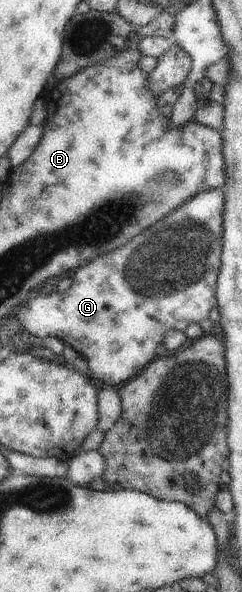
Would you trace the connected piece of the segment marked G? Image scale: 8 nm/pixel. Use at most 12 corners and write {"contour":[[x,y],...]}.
{"contour":[[211,189],[17,309],[119,388],[217,307]]}

